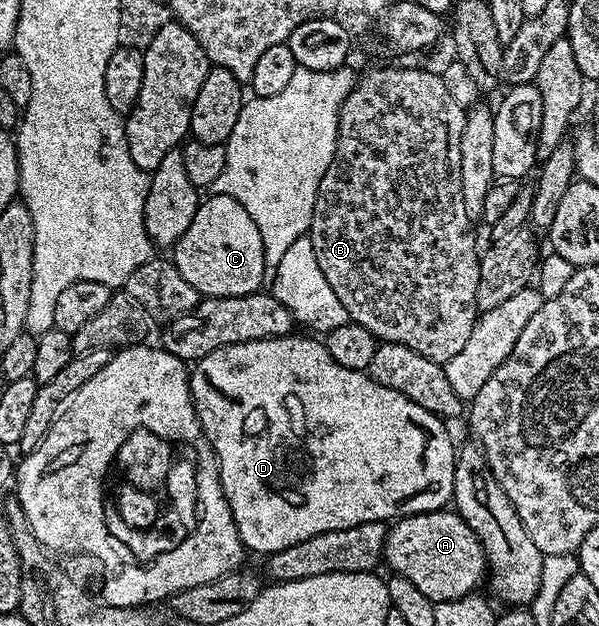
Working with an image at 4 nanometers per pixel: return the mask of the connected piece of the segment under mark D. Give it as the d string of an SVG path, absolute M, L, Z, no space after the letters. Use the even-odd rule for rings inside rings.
M293 332L281 338L263 338L242 344L230 344L210 352L205 358L200 358L190 370L188 383L192 403L200 421L200 433L216 453L220 465L222 492L234 516L238 536L244 542L245 551L252 553L253 550L261 556L273 554L282 548L290 548L290 544L298 544L302 540L310 540L310 536L318 536L318 532L354 528L367 522L387 523L392 519L404 518L408 514L442 510L452 502L458 450L455 445L452 447L452 438L444 427L447 426L445 419L426 412L426 408L414 404L414 400L402 396L402 392L394 392L394 388L378 384L365 371L342 368L342 364L338 364L334 356L330 356L319 337L308 337L312 338L303 338L299 332Z

